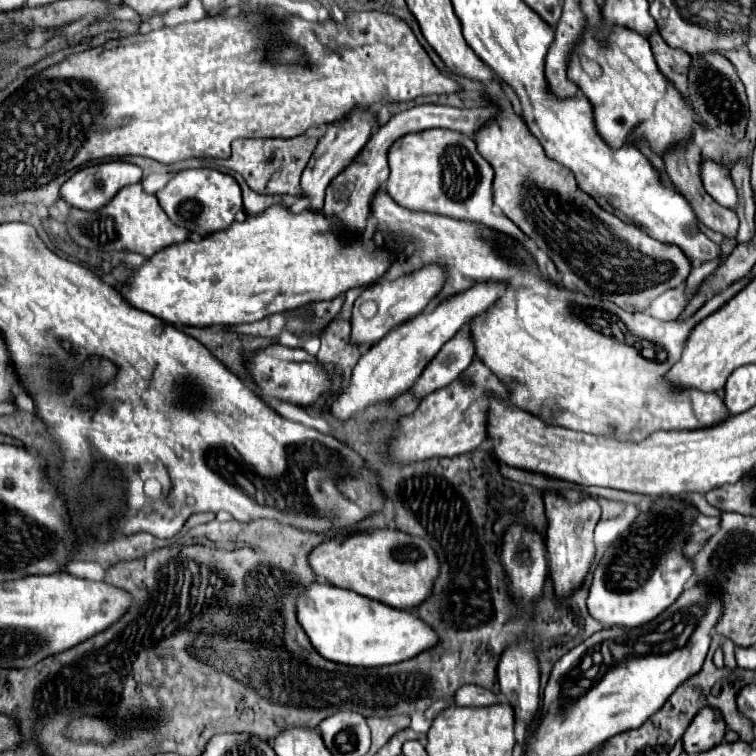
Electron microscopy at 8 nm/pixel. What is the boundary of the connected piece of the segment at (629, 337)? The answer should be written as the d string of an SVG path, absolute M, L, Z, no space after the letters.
M380 190L372 200L372 214L378 220L380 232L390 232L394 236L404 236L406 244L414 246L404 248L406 256L406 274L422 268L424 264L440 264L446 268L448 278L444 290L436 300L444 300L452 294L472 288L476 282L488 280L516 280L518 288L506 288L504 298L500 298L488 312L474 318L470 328L476 344L476 354L482 362L508 386L512 402L550 426L562 426L570 430L588 432L594 436L612 436L626 442L642 442L658 430L698 430L712 428L726 420L728 410L718 394L700 392L694 388L676 390L666 382L666 372L680 360L684 342L692 330L692 322L660 322L650 314L632 314L620 306L596 298L588 298L580 292L570 292L560 284L552 284L542 276L536 258L510 236L496 232L492 228L478 228L472 222L462 222L448 216L412 212L398 206L392 198Z

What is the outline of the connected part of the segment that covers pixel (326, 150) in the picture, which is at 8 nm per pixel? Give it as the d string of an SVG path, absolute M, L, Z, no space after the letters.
M354 110L346 120L342 120L340 124L330 124L326 134L320 138L304 174L302 174L302 190L306 196L310 196L310 208L312 210L322 210L324 206L324 190L330 184L330 180L334 176L338 176L338 172L344 170L344 166L348 166L364 148L364 144L368 142L374 126L376 126L376 118L372 116L370 120L364 120L362 114L368 110Z

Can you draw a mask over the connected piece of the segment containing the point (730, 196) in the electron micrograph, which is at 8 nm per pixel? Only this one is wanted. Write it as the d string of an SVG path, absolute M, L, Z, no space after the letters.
M704 160L702 162L702 182L706 192L722 206L726 208L736 208L738 204L738 196L736 196L736 188L732 184L732 178L714 162Z

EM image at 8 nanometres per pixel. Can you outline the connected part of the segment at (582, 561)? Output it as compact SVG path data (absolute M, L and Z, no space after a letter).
M544 492L544 506L548 518L546 530L546 546L550 552L550 578L554 584L554 592L558 596L566 596L580 588L592 560L594 560L594 526L600 520L600 504L594 496L586 496L578 502L568 502L558 492Z

